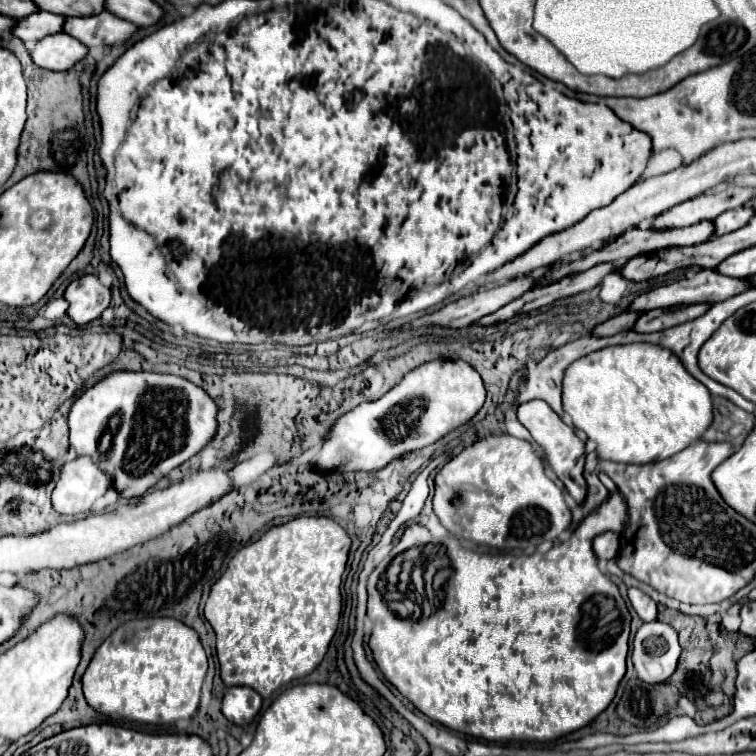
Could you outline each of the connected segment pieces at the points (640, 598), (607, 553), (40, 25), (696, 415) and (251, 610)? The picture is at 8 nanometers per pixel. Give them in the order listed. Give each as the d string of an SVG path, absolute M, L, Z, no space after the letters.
M628 588L628 598L632 602L632 608L636 610L636 614L644 620L644 622L654 622L656 616L658 616L658 610L656 610L656 602L646 596L642 590L638 588Z
M602 532L592 540L592 548L594 548L596 558L604 564L616 558L618 548L620 548L620 536L616 532Z
M42 10L42 12L36 12L36 16L20 18L16 24L16 32L12 32L12 34L22 38L24 42L42 40L44 36L64 32L64 24L66 24L66 16Z
M626 344L596 350L568 366L564 374L564 410L572 416L572 424L598 444L600 460L648 464L684 450L696 442L712 424L712 398L704 384L686 372L674 352L652 344Z
M300 516L294 518L282 526L274 526L270 528L260 540L246 544L228 564L228 570L222 574L222 578L212 586L206 608L204 608L204 616L210 622L210 626L216 632L216 654L218 654L218 662L220 662L220 672L222 672L222 680L226 686L248 686L256 692L260 692L262 698L268 698L272 692L286 687L289 683L308 676L324 658L328 644L332 640L332 636L336 634L338 628L338 620L340 620L340 610L342 610L342 594L340 594L340 584L342 584L342 574L346 570L346 560L348 560L348 552L350 552L350 536L346 534L346 530L334 522L332 518L326 516Z

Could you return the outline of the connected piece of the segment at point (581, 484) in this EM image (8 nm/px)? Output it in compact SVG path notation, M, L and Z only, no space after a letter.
M532 400L532 402L520 404L518 406L518 420L530 430L532 438L544 448L550 468L564 482L570 496L572 498L584 498L586 496L586 482L582 478L582 468L584 468L586 456L584 456L584 442L576 436L574 428L566 426L562 422L562 418L552 408L548 408L548 404L544 400Z

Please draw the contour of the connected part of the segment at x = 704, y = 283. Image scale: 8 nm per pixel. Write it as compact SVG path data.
M700 270L694 278L684 278L684 280L678 280L674 284L668 284L668 286L660 286L660 288L654 288L646 294L640 294L630 310L640 310L640 312L648 312L648 310L654 310L654 308L672 308L672 306L680 306L680 304L696 304L696 302L708 302L708 304L714 304L714 302L722 302L722 300L728 300L736 294L742 294L746 290L750 290L752 284L748 278L730 278L730 276L722 276L720 272L716 270Z

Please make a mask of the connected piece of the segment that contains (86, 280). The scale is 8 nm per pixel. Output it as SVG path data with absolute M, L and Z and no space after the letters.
M86 274L86 276L74 280L66 288L64 298L70 302L68 316L76 324L88 324L110 306L112 290L110 290L110 286L104 286L98 280L98 276Z

